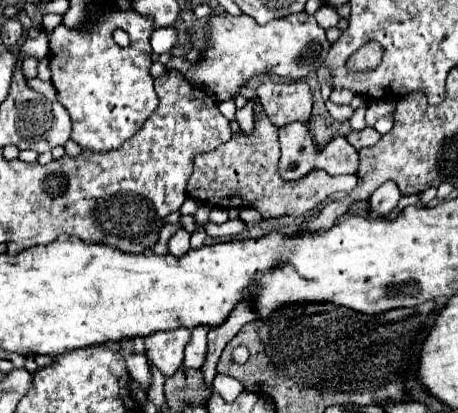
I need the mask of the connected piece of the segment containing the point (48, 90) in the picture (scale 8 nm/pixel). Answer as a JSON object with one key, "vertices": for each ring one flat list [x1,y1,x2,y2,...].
{"vertices":[[33,78,33,80,29,80,29,86,37,88,37,90,39,90,43,96,47,96,51,102,57,100,57,92,55,92,55,86,53,86,51,82,43,82,43,80,39,80,39,78]]}

